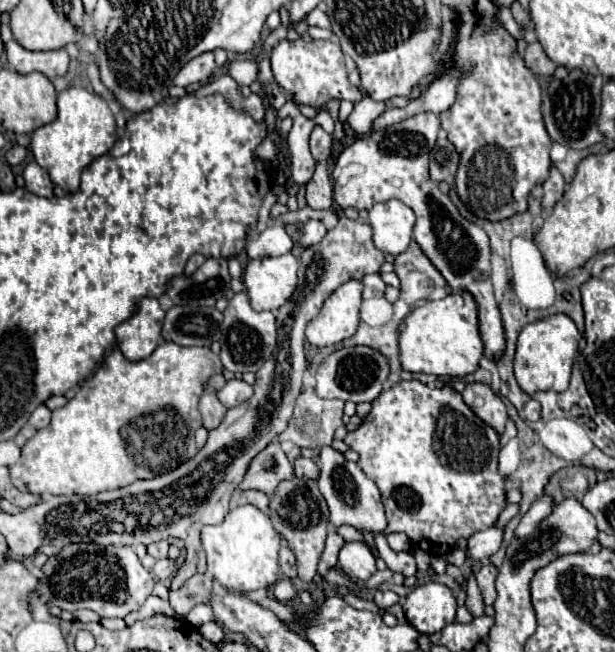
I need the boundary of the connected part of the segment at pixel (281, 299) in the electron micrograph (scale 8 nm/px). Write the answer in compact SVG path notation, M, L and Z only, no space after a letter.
M291 253L251 261L243 273L243 283L255 309L275 311L287 303L297 287L297 267L299 261Z

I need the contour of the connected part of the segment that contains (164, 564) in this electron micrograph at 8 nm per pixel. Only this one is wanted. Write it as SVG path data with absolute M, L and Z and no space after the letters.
M159 559L153 567L153 575L159 579L159 581L165 581L165 579L171 579L175 575L177 567L171 559Z

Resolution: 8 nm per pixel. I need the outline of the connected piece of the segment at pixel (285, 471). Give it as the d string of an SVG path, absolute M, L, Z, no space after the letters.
M273 441L259 455L253 457L239 489L241 491L257 489L267 495L273 495L277 485L283 479L291 479L291 477L293 477L293 465L287 459L287 455L283 453L279 441Z

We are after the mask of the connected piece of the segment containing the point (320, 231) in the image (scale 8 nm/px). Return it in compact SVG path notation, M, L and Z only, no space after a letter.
M307 221L301 225L301 245L311 247L315 243L319 243L325 237L327 229L321 221Z

